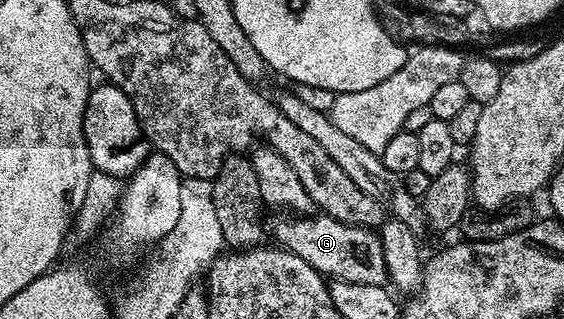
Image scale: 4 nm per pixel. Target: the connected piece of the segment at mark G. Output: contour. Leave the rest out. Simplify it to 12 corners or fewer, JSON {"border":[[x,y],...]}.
{"border":[[280,217],[283,250],[329,280],[385,278],[375,230]]}

